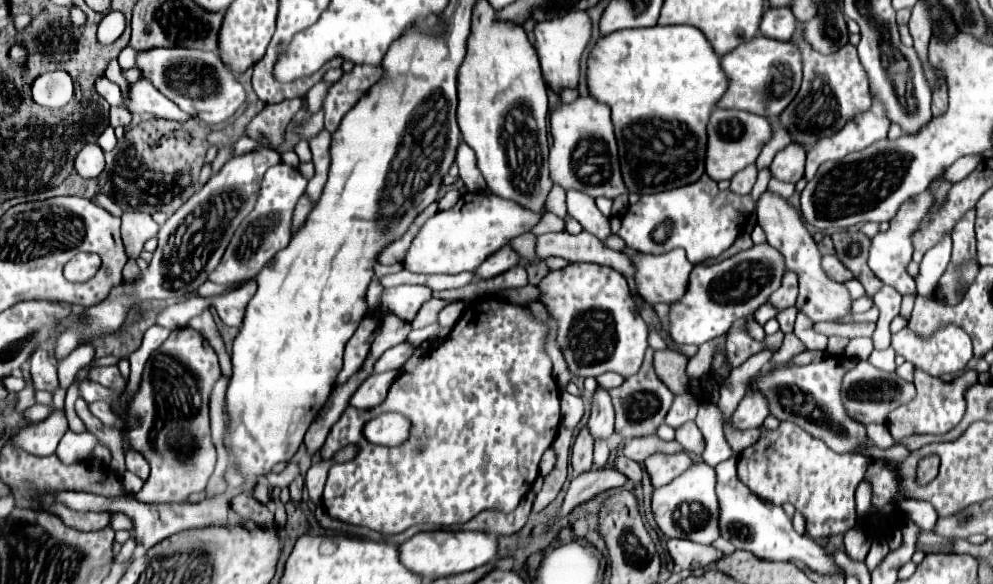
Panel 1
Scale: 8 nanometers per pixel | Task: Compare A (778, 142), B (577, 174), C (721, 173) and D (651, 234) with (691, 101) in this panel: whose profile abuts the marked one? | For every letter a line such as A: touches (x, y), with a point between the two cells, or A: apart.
A: apart
B: touches (614, 137)
C: touches (706, 138)
D: touches (673, 188)

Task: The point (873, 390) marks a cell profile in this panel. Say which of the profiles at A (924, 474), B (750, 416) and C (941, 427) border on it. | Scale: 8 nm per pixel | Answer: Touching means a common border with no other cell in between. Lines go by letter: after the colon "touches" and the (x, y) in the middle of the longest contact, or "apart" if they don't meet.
A: apart
B: apart
C: touches (903, 403)

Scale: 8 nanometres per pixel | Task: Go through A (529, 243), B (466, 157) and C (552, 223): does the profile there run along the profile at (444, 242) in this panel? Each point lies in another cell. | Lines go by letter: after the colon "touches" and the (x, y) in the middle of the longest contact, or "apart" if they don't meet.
A: touches (520, 235)
B: touches (474, 191)
C: touches (537, 223)

